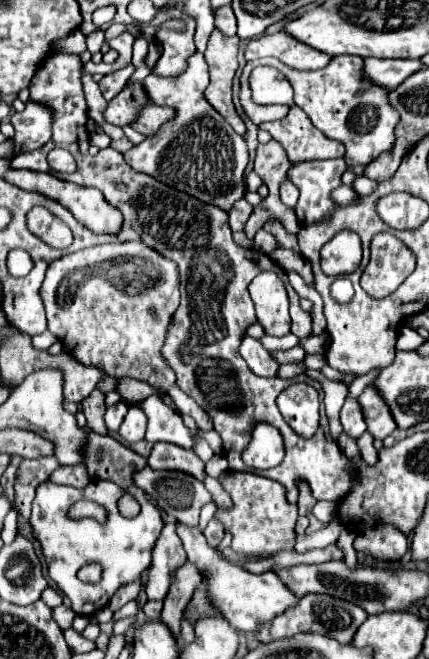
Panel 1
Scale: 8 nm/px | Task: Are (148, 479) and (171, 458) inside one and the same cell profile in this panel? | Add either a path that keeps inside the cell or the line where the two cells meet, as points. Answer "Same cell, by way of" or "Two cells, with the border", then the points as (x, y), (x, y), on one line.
Two cells, with the border (147, 465), (151, 466), (154, 470), (157, 471), (167, 470), (189, 473), (189, 475), (192, 475), (194, 478), (197, 478), (200, 482), (203, 482)

